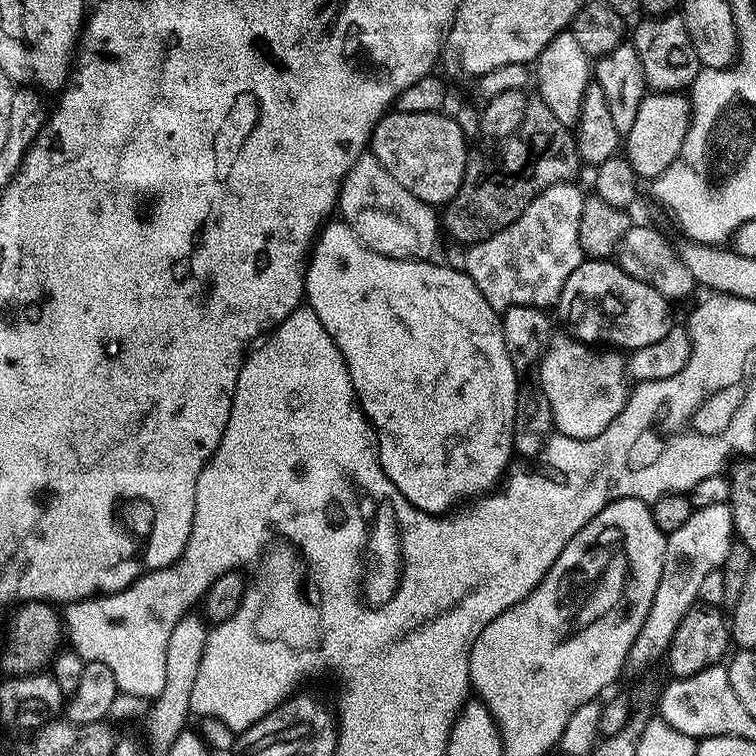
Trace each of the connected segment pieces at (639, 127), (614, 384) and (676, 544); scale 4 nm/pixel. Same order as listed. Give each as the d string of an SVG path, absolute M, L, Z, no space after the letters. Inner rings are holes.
M683 91L657 92L645 95L642 106L634 118L634 126L626 133L626 155L634 166L637 177L651 182L661 176L678 158L682 142L686 142L692 124L693 101Z
M556 338L548 345L544 359L540 361L538 383L540 389L546 394L546 402L550 402L552 427L559 435L579 440L598 438L598 434L602 434L602 430L606 430L606 426L610 426L610 422L618 418L622 406L628 401L630 388L629 385L624 385L626 360L619 351L601 350L599 347L589 346L575 338L567 339Z
M728 504L697 508L685 524L678 530L667 533L666 558L662 562L662 582L658 582L658 591L654 594L654 606L650 606L650 614L630 648L628 664L640 668L651 660L656 660L667 653L670 642L674 638L674 630L678 630L678 622L686 618L686 610L690 610L698 600L698 586L702 586L702 578L710 574L710 570L722 569L734 545L734 529L732 527L732 509Z

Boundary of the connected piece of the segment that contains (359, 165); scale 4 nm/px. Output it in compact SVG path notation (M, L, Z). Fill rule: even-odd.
M365 154L357 158L354 166L344 175L344 181L340 187L338 212L341 212L343 223L349 224L354 234L370 250L374 250L383 256L398 258L399 260L427 260L436 248L436 228L438 232L438 216L434 213L433 205L422 202L406 190L378 162L378 158L371 154Z

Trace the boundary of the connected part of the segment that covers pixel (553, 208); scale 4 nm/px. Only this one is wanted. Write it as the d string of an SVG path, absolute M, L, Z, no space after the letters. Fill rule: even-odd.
M572 182L550 186L542 194L522 210L522 214L508 228L495 232L490 238L481 240L479 244L471 245L464 256L463 271L468 273L473 282L482 290L482 298L490 302L495 312L503 314L507 308L514 305L530 306L531 308L551 309L555 300L559 301L564 295L564 283L580 263L586 259L580 245L579 226L582 222L582 206L586 199L585 193L576 189Z

